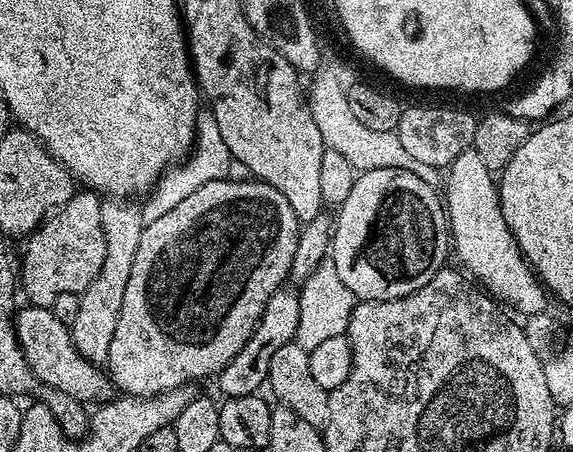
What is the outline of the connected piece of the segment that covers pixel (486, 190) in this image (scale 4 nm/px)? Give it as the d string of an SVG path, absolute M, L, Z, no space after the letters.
M471 149L458 153L452 166L447 168L446 183L447 179L446 210L450 241L464 262L463 270L505 308L521 311L524 317L545 314L549 292L521 253L514 233L506 225L500 204L500 188L486 161L482 161L482 157Z

